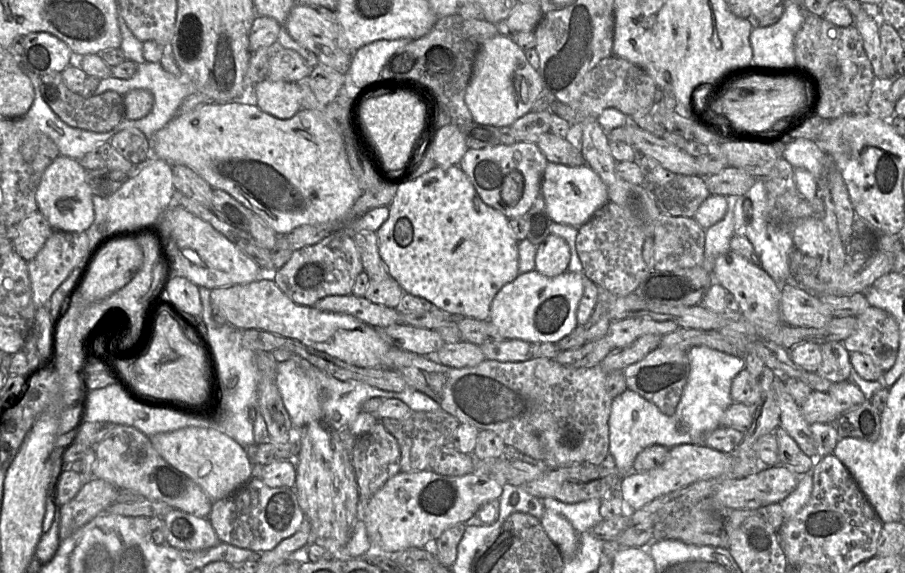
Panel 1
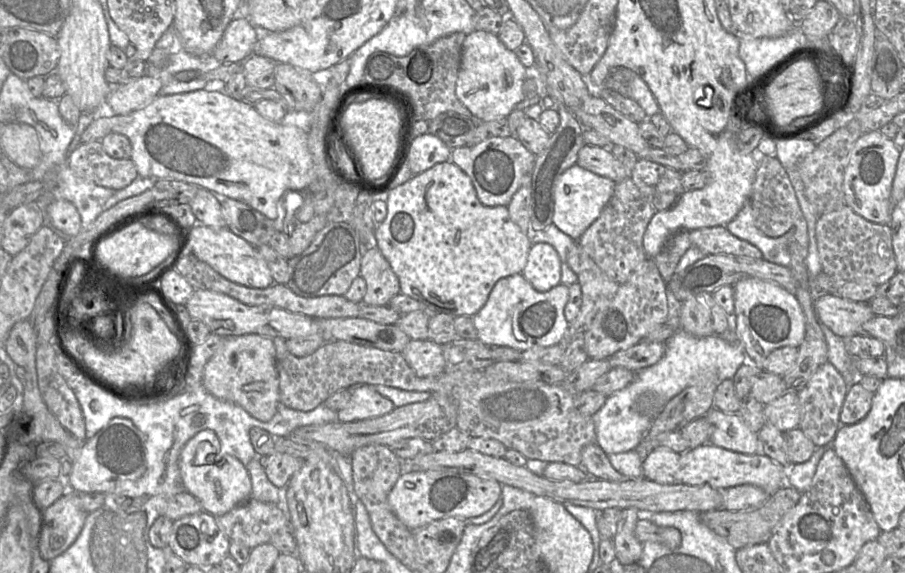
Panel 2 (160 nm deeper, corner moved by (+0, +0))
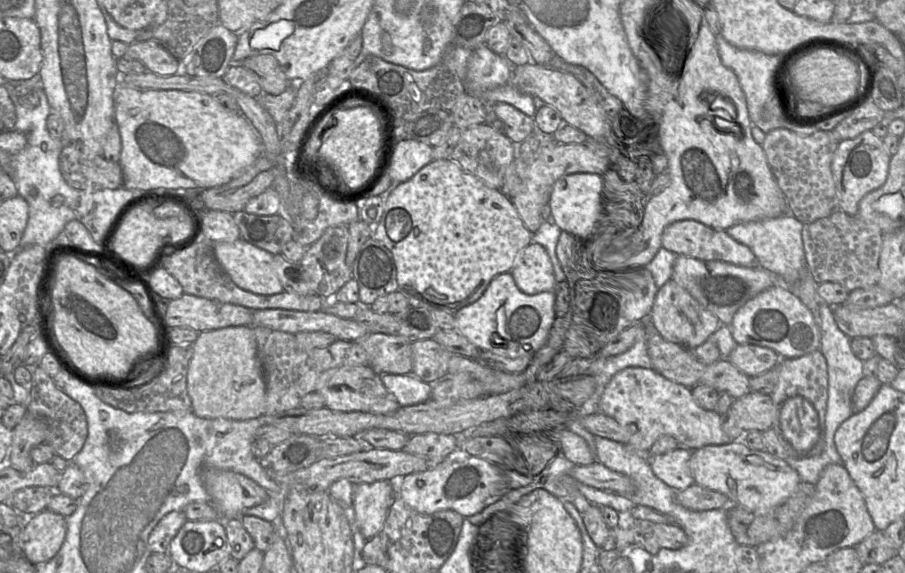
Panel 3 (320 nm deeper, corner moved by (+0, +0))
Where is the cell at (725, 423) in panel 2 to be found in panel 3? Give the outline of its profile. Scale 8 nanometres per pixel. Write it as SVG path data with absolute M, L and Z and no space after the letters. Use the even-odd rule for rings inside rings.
M633 367L617 376L604 397L601 413L621 425L637 425L637 432L631 436L628 446L641 454L646 454L664 436L674 437L680 447L689 450L732 442L722 429L720 414L700 407L691 388L664 378L652 368Z

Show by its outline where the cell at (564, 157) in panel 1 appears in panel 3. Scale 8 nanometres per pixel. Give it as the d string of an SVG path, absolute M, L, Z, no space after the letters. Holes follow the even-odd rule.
M503 102L489 105L496 117L505 124L505 135L515 145L519 145L528 135L536 131L534 118L527 116L514 106Z

